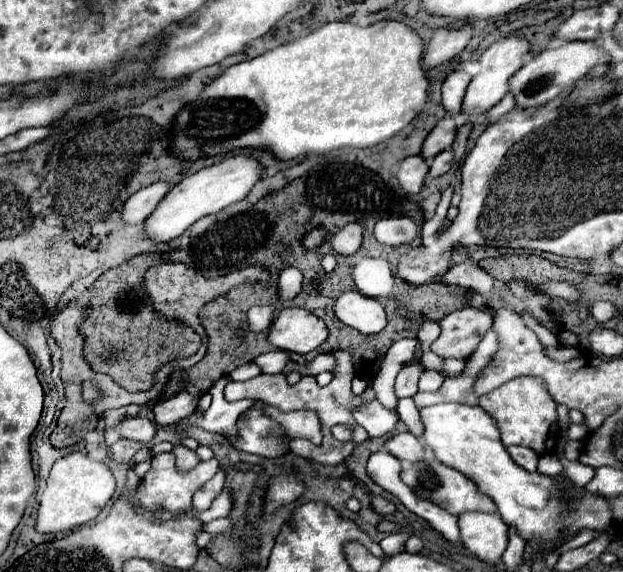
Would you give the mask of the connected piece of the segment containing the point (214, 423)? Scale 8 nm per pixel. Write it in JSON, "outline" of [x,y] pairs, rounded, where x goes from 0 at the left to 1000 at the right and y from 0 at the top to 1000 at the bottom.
{"outline":[[[355,659],[335,689],[342,692],[339,713],[321,724],[318,717],[310,720],[307,727],[291,733],[279,741],[286,757],[297,755],[302,743],[319,745],[335,755],[358,759],[358,762],[380,762],[379,736],[393,720],[400,717],[409,699],[387,699],[387,703],[364,703],[356,689],[356,673],[364,673],[369,661]]]}

